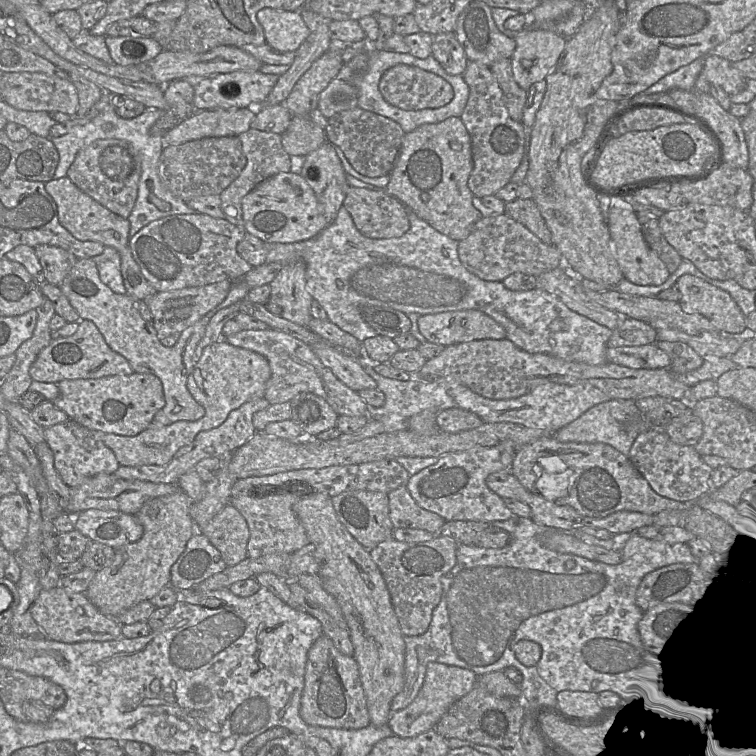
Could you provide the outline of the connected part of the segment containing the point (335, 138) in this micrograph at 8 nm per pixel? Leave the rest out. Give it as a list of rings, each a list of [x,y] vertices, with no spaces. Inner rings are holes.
[[[358,107],[329,118],[325,133],[327,141],[341,148],[356,171],[371,178],[391,173],[405,135],[401,126],[391,118]]]

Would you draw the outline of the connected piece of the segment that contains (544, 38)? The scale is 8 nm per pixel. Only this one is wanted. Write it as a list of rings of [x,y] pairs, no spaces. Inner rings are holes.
[[[524,28],[515,34],[516,48],[510,58],[512,73],[517,84],[528,90],[534,83],[545,80],[565,49],[567,39],[551,30]]]

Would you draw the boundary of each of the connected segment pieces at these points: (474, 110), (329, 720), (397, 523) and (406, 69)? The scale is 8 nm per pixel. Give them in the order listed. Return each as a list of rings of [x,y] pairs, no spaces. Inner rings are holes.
[[[469,61],[463,73],[469,87],[469,97],[461,119],[470,134],[472,151],[472,171],[468,187],[479,199],[495,195],[511,182],[522,161],[525,144],[525,126],[510,117],[503,101],[503,92],[489,67],[480,62]]]
[[[325,634],[313,643],[307,654],[300,716],[308,725],[329,728],[361,729],[370,724],[357,662],[340,652]]]
[[[401,486],[387,495],[390,521],[394,529],[415,528],[438,534],[446,522],[438,514],[420,507],[406,486]]]
[[[406,64],[388,69],[380,79],[379,90],[389,104],[403,110],[440,108],[454,96],[452,86],[445,79]]]

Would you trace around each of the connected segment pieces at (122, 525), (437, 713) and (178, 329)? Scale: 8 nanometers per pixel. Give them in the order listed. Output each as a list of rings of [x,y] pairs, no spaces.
[[[90,509],[74,516],[75,530],[91,541],[113,549],[137,542],[143,536],[143,526],[136,517],[115,510]]]
[[[430,662],[427,665],[424,683],[416,698],[406,708],[393,712],[387,725],[394,735],[402,738],[415,737],[435,729],[450,707],[472,690],[477,683],[477,677],[468,669]]]
[[[223,280],[205,286],[187,287],[160,292],[147,297],[144,301],[152,314],[152,325],[159,338],[170,334],[180,334],[208,312],[216,308],[228,295],[232,281]]]

